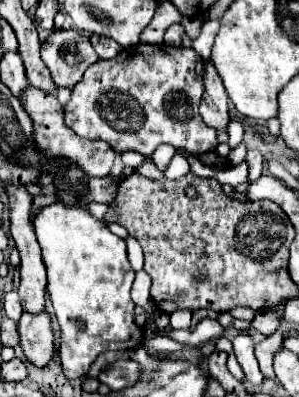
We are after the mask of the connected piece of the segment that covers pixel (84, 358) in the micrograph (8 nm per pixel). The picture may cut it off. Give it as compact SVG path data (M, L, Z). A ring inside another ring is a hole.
M62 202L40 208L32 220L42 258L48 270L48 296L54 306L54 314L60 324L58 354L68 380L80 380L88 374L96 356L104 350L130 350L142 342L142 330L134 324L134 302L130 298L130 286L134 282L134 270L126 256L126 242L112 234L102 220L96 220L82 206L66 206Z

